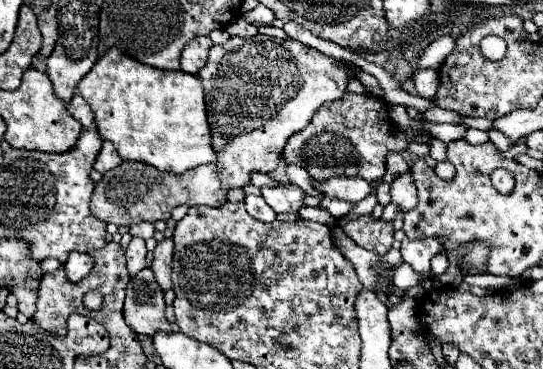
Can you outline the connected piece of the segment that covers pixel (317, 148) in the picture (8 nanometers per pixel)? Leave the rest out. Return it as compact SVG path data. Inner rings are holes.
M346 93L334 103L322 105L304 131L294 133L286 143L286 161L304 167L314 179L330 177L362 177L380 181L386 171L386 155L390 151L406 151L410 141L390 131L388 107L372 95ZM384 115L384 117L382 117Z

